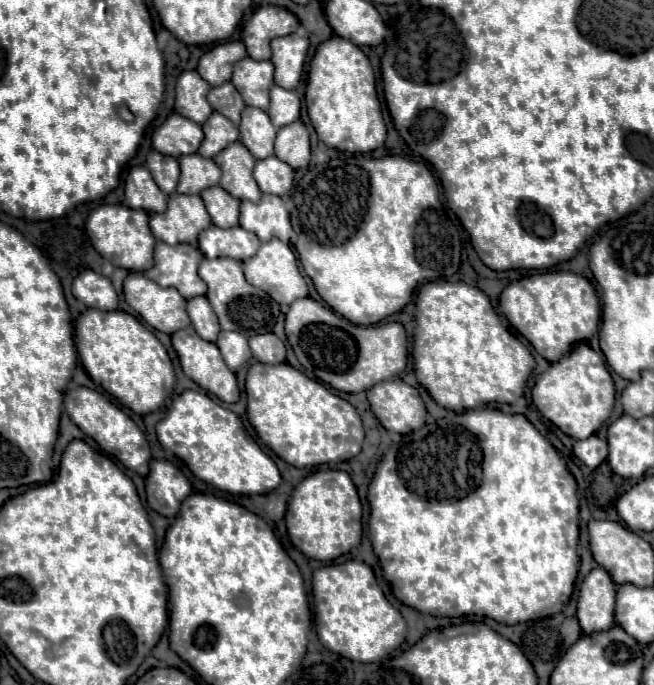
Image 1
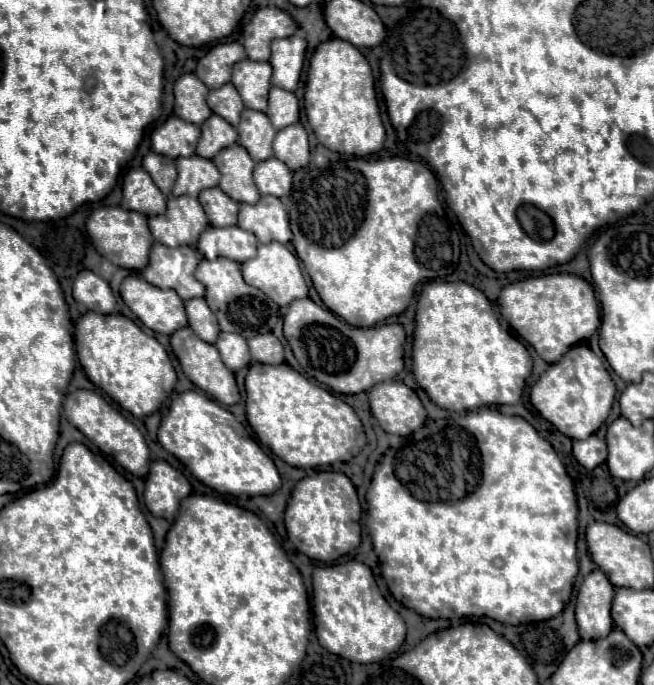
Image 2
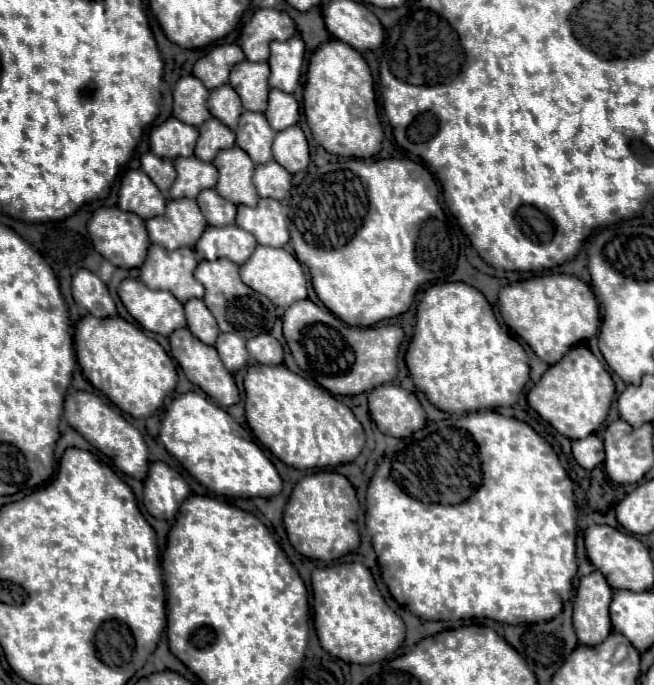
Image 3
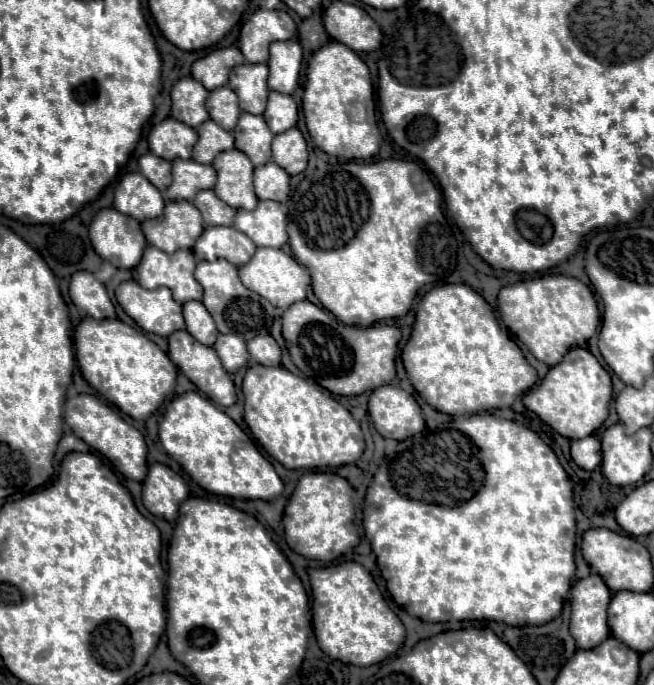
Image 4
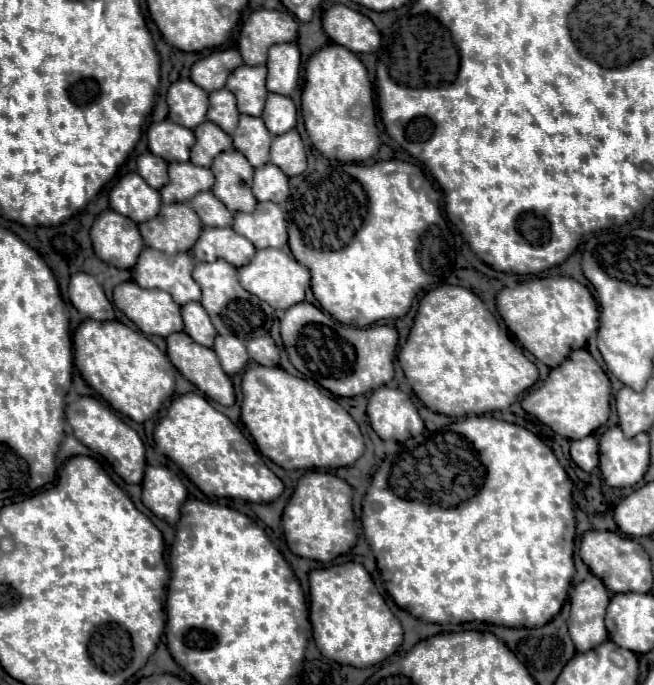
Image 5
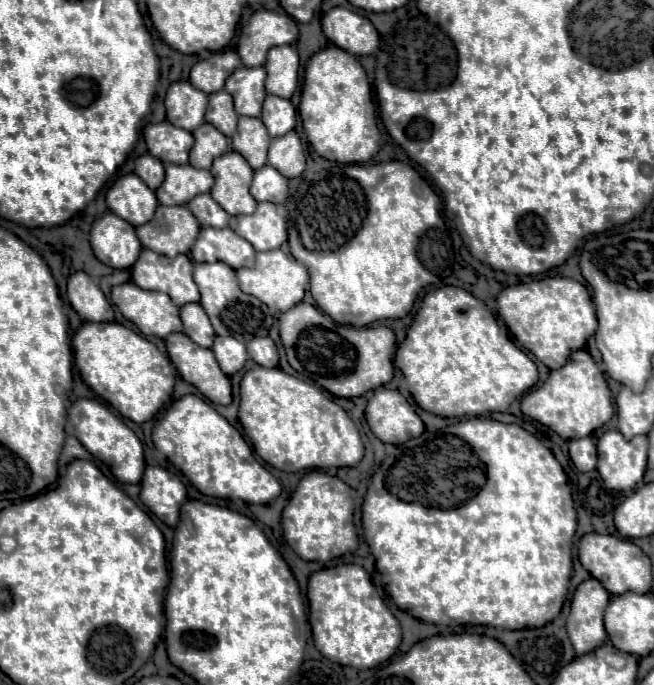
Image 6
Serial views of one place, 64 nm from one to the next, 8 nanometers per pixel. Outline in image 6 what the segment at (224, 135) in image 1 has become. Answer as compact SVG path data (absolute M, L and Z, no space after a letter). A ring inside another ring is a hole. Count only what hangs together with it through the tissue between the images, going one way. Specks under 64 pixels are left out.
M208 122L196 128L192 136L194 136L194 146L190 150L190 164L194 168L208 170L212 166L212 160L216 156L222 156L230 148L228 138Z

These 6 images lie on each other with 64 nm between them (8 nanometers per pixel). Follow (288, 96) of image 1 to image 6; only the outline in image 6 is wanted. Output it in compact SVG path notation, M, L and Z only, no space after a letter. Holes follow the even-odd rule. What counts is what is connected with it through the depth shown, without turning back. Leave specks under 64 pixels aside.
M266 96L264 108L262 108L262 122L268 128L268 134L272 138L284 136L290 132L296 124L296 110L290 100L284 100L280 96Z

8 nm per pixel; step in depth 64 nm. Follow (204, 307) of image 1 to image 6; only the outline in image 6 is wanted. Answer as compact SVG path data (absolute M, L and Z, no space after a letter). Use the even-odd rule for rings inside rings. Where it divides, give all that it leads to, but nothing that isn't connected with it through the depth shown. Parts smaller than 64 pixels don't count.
M184 304L180 308L180 318L184 324L184 334L202 348L212 348L216 336L204 308L200 304Z

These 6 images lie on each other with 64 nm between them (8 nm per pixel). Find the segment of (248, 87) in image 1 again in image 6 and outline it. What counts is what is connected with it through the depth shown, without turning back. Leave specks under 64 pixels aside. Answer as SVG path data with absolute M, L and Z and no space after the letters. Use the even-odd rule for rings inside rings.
M240 66L226 80L226 92L234 98L234 108L240 116L260 116L260 108L266 98L264 88L266 72L264 68L246 68Z

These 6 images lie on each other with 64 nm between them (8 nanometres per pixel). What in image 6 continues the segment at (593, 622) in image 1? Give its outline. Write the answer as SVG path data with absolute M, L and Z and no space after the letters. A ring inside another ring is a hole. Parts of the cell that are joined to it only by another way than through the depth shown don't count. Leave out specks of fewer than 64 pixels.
M588 578L576 588L572 596L572 610L566 620L566 630L578 656L594 652L608 640L602 624L608 600L610 594L598 580Z

